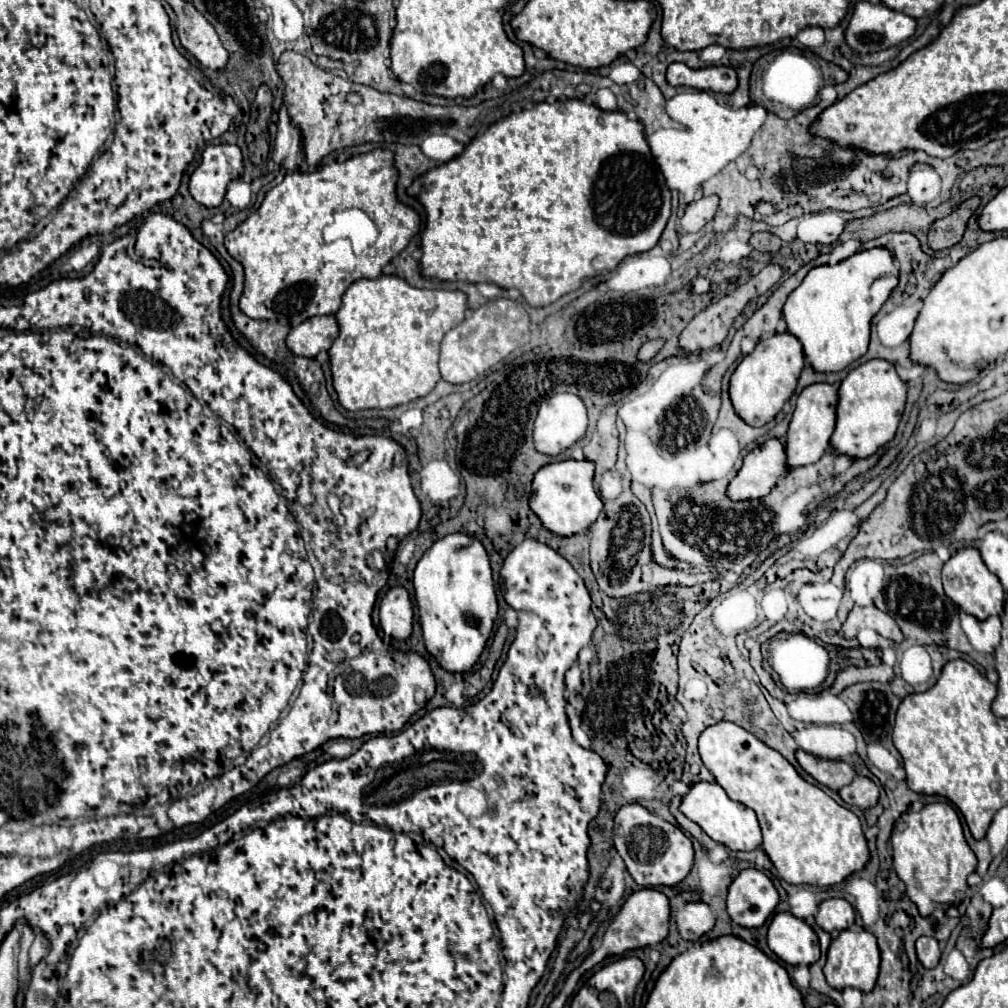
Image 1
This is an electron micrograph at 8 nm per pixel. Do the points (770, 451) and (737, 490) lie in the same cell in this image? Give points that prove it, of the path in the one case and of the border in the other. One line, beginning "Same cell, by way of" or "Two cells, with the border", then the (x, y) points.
Same cell, by way of (755, 470)

